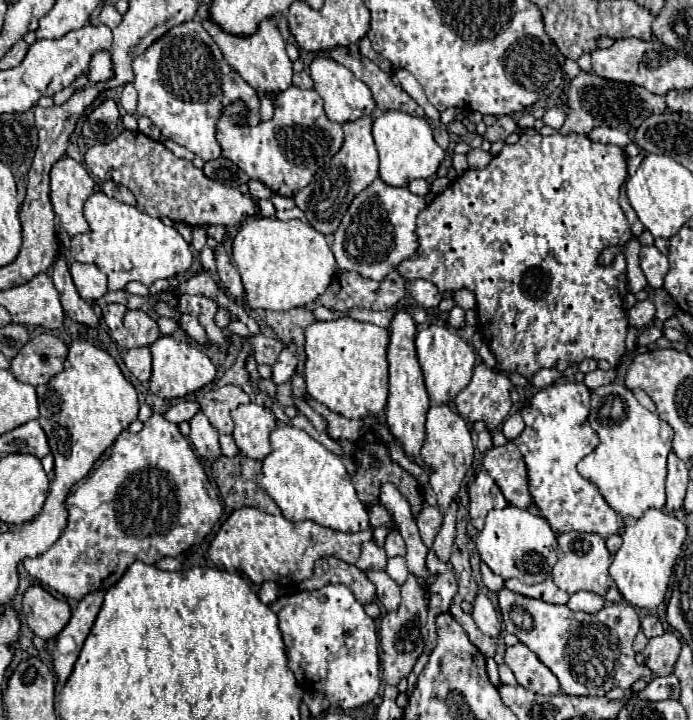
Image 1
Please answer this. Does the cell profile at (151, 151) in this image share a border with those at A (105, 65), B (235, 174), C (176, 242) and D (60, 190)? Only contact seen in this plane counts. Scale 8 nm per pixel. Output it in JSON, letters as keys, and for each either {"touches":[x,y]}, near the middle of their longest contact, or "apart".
{"A":"apart","B":{"touches":[216,180]},"C":{"touches":[147,213]},"D":{"touches":[87,170]}}

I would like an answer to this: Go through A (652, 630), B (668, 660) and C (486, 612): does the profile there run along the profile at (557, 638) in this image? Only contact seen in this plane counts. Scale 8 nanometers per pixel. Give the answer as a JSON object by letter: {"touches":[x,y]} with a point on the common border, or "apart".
{"A":{"touches":[639,622]},"B":{"touches":[650,669]},"C":{"touches":[501,623]}}

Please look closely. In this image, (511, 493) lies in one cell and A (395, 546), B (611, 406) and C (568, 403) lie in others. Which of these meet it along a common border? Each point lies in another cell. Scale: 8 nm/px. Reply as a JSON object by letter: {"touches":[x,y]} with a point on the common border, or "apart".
{"A":"apart","B":"apart","C":{"touches":[526,469]}}

